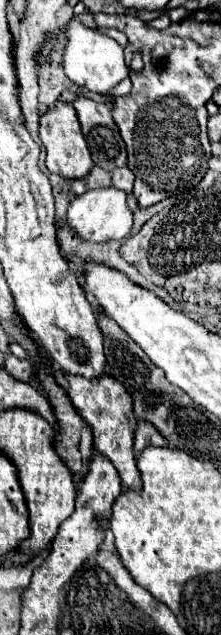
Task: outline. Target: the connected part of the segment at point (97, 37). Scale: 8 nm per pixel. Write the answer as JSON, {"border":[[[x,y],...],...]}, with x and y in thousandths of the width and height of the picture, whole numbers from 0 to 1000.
{"border":[[[317,31],[308,35],[308,69],[290,82],[290,113],[362,139],[434,145],[452,151],[489,151],[489,145],[525,139],[552,123],[579,120],[579,107],[561,101],[561,76],[525,63],[389,44],[353,31]]]}

